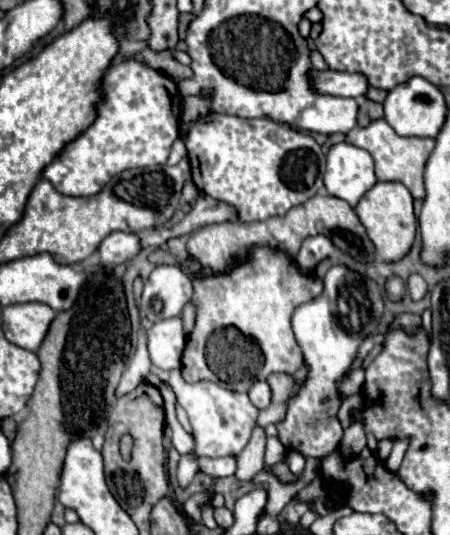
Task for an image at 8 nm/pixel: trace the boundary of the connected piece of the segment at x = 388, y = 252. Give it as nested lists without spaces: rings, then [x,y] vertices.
[[[376,182],[364,194],[364,198],[360,198],[360,202],[354,208],[362,226],[368,232],[370,240],[374,242],[378,254],[386,262],[400,260],[410,250],[410,246],[414,242],[416,218],[414,218],[414,212],[412,212],[412,202],[414,202],[412,194],[404,184],[400,184],[400,182]]]

